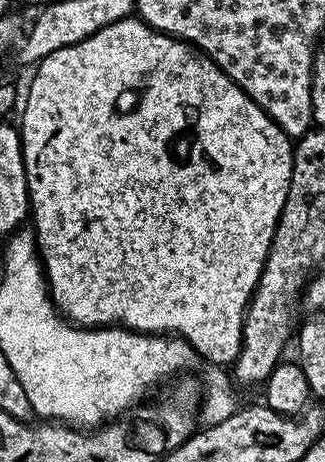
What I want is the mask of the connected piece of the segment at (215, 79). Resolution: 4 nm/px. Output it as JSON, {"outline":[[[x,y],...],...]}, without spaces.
{"outline":[[[139,18],[113,22],[83,41],[55,50],[36,65],[35,71],[29,93],[23,96],[25,109],[21,112],[19,131],[31,220],[33,216],[31,228],[54,308],[82,328],[120,326],[130,332],[179,336],[197,351],[202,361],[210,360],[213,366],[232,366],[239,358],[245,309],[257,288],[287,198],[294,141],[211,58],[184,40],[147,27]]]}

